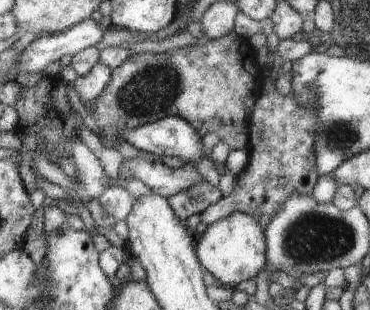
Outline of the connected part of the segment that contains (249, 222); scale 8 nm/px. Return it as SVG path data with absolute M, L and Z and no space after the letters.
M234 213L208 225L206 231L199 235L197 256L200 257L202 267L211 273L214 279L218 279L227 288L235 289L240 281L254 280L254 277L264 269L266 265L264 235L254 216L248 213Z

